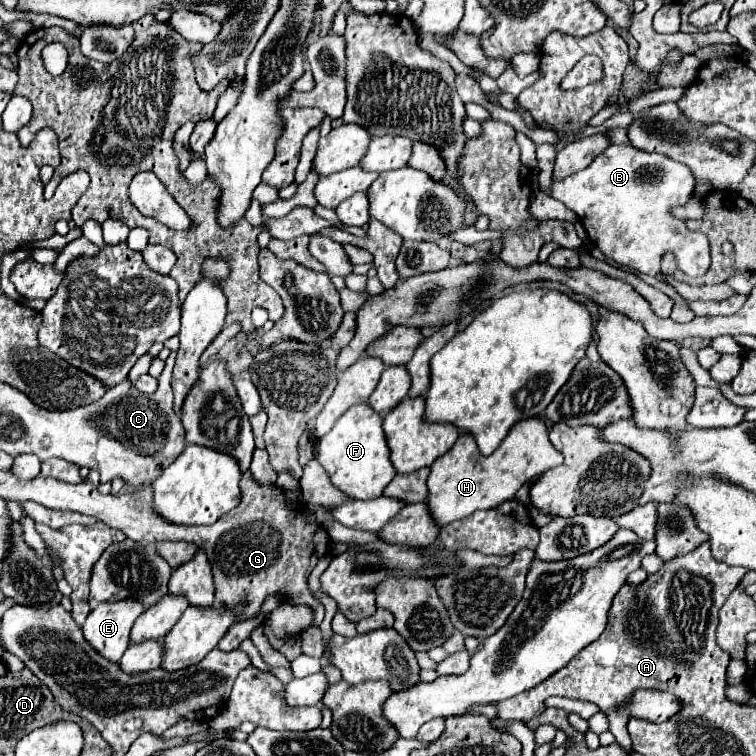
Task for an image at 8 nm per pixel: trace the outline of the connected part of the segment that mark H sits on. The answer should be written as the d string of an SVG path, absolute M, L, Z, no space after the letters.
M525 418L523 422L517 422L509 430L501 446L489 456L479 454L475 438L461 432L453 448L447 454L439 456L431 466L431 474L427 478L429 486L427 504L431 516L439 526L445 526L455 520L471 516L475 510L497 508L499 504L513 500L517 490L527 480L543 474L549 468L559 466L561 462L563 454L559 454L559 450L551 446L547 438L547 424L543 418Z

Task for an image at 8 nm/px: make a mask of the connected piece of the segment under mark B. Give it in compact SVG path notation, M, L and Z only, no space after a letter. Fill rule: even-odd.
M613 144L571 178L553 178L549 196L573 210L593 244L619 266L653 276L659 272L661 256L673 252L679 270L689 276L701 276L711 264L707 238L701 232L689 232L685 220L671 214L673 208L691 200L693 188L695 178L681 162L669 160L665 154Z

